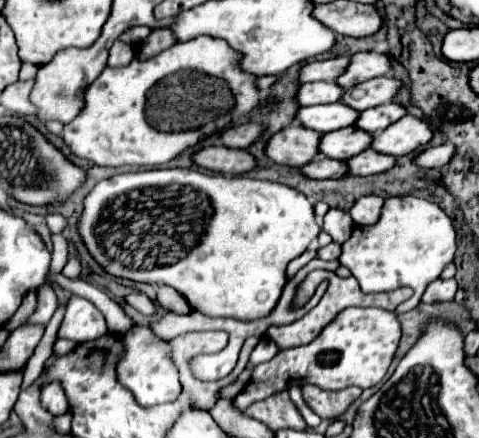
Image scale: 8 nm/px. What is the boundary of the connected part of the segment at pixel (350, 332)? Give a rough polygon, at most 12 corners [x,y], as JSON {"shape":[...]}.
{"shape":[[347,308],[313,342],[253,366],[237,410],[291,386],[371,388],[395,312]]}

